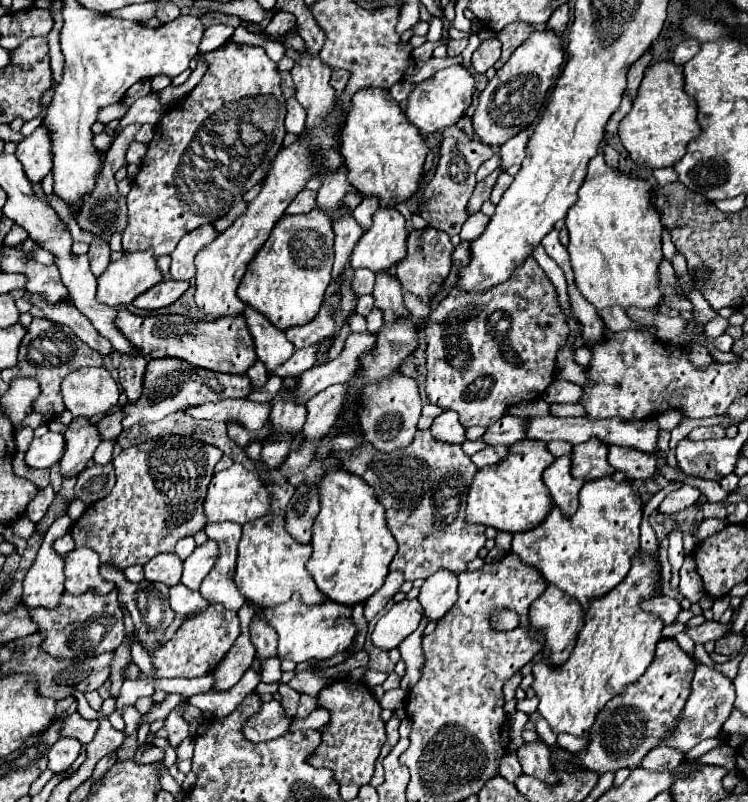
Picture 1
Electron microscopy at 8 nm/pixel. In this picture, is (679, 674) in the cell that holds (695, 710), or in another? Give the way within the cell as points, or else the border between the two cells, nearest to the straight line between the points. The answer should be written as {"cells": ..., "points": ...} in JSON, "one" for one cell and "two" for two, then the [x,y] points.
{"cells":"two","points":[[660,745],[671,732],[675,731],[679,723],[687,700],[692,692],[692,681],[697,663]]}

